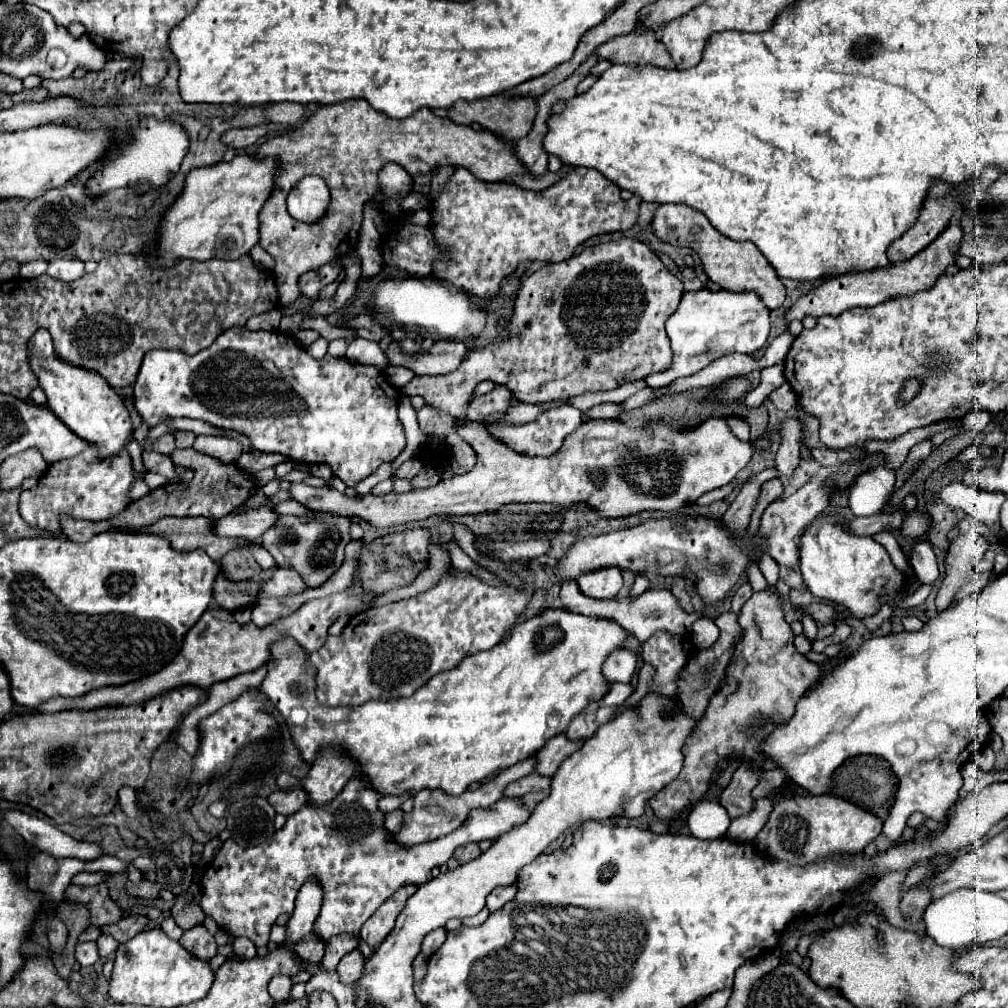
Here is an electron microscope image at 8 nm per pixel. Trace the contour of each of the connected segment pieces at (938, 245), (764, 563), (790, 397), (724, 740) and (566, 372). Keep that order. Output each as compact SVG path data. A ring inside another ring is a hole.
M949 224L947 230L943 230L925 250L921 250L911 260L895 264L889 270L873 270L873 272L859 272L859 274L839 274L839 276L827 278L819 288L811 290L807 296L799 298L789 308L787 322L795 320L795 318L801 320L805 314L813 314L813 316L831 314L831 316L837 316L837 314L841 314L841 312L845 312L849 308L855 308L855 306L877 306L887 298L907 296L907 294L915 294L919 290L925 290L925 288L933 286L937 276L941 276L949 264L955 262L955 254L959 250L961 238L963 238L961 228L957 224Z
M763 554L761 560L759 560L759 570L761 570L763 576L767 578L767 586L769 586L769 588L775 588L777 582L779 582L779 564L777 564L771 556Z
M785 382L783 386L779 386L777 390L773 390L773 392L769 394L769 400L771 400L775 406L779 406L779 410L783 410L783 412L795 408L795 404L797 404L797 398L795 398L795 394L791 392L791 386L789 386L787 382Z
M777 590L755 592L741 608L739 624L743 628L743 636L735 646L723 686L711 696L695 734L683 748L685 764L681 774L649 800L649 806L659 820L681 818L691 804L699 802L711 788L717 762L731 754L741 754L757 762L761 770L777 768L777 762L759 750L763 740L771 736L777 726L791 720L799 698L813 690L823 678L821 666L795 650L795 634L785 620L783 600Z
M621 238L617 242L611 240L585 248L581 254L559 264L547 264L523 280L509 320L507 340L471 350L455 372L443 376L413 376L413 380L401 388L401 393L421 396L435 412L465 414L475 386L487 378L495 384L507 384L515 398L523 402L547 402L587 392L605 392L625 382L643 380L649 374L671 368L673 352L665 332L665 320L677 308L681 294L683 282L675 278L659 256L639 238Z

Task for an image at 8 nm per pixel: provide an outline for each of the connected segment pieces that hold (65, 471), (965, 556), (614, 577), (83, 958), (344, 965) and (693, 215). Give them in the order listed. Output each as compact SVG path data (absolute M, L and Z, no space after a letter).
M89 446L75 458L53 462L39 478L39 484L35 488L23 490L19 498L19 512L29 528L57 534L63 532L61 518L65 516L99 522L127 510L127 506L133 502L129 498L129 490L137 480L141 480L141 476L135 472L131 454L127 450L121 450L109 458L99 458L97 446Z
M959 534L950 541L947 560L945 560L945 578L941 582L941 588L935 600L937 610L945 610L953 602L953 596L957 594L963 580L967 578L971 564L981 560L990 545L982 536L971 542L967 534Z
M617 566L597 568L577 578L581 592L591 598L615 598L623 588L623 570Z
M79 942L75 946L75 956L81 966L93 966L99 960L97 942Z
M353 950L353 952L345 954L345 956L341 958L341 962L337 964L339 980L341 980L343 984L355 982L355 980L361 976L363 964L365 964L365 956L363 956L359 950Z
M663 204L653 218L655 234L671 244L693 248L703 262L705 274L709 280L717 282L721 288L731 292L755 292L769 310L779 308L785 300L785 286L779 280L773 266L761 254L761 250L753 242L735 242L723 236L717 228L713 228L705 214L699 214L687 204Z

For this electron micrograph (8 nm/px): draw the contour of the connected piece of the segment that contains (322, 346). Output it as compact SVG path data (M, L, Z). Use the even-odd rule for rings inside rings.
M321 338L321 340L315 340L315 342L307 348L307 352L309 352L313 358L321 360L321 358L327 354L327 344L329 344L329 342L323 340L323 338Z

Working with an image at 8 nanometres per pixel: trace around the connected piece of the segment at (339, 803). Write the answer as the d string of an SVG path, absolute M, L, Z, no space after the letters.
M357 774L327 804L317 806L315 802L305 802L295 814L287 816L285 826L277 830L263 844L243 848L235 844L233 840L223 842L223 848L219 850L215 860L207 864L203 880L201 880L203 882L201 908L205 916L211 916L219 924L221 930L233 936L247 936L255 946L267 946L269 930L275 924L275 920L281 914L293 914L293 908L295 908L293 902L295 902L299 888L311 878L315 878L323 888L323 906L321 906L317 920L313 922L313 932L323 940L329 940L331 936L337 936L337 934L351 934L353 938L359 938L363 922L391 894L395 894L395 890L399 890L405 884L417 884L417 886L427 884L433 878L431 870L447 864L455 848L469 844L469 842L481 842L485 838L495 840L497 836L505 834L509 826L515 826L515 822L525 822L525 818L531 814L525 806L521 806L519 800L503 798L501 802L495 802L493 806L485 810L473 810L473 814L469 814L469 818L465 820L465 826L461 826L453 834L447 834L445 838L415 844L415 846L405 846L393 840L387 828L383 826L385 814L383 810L379 810L381 796L383 794L375 790L367 778Z

